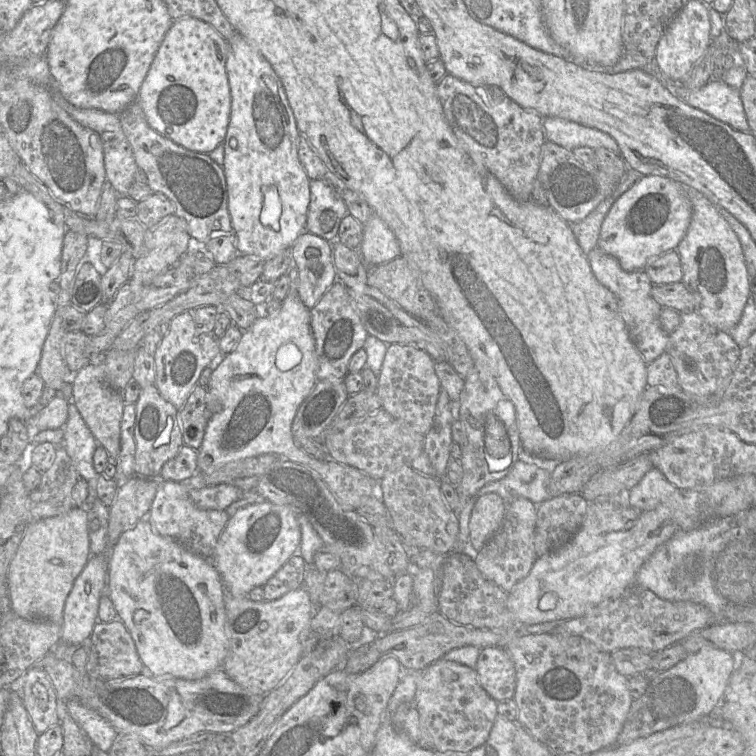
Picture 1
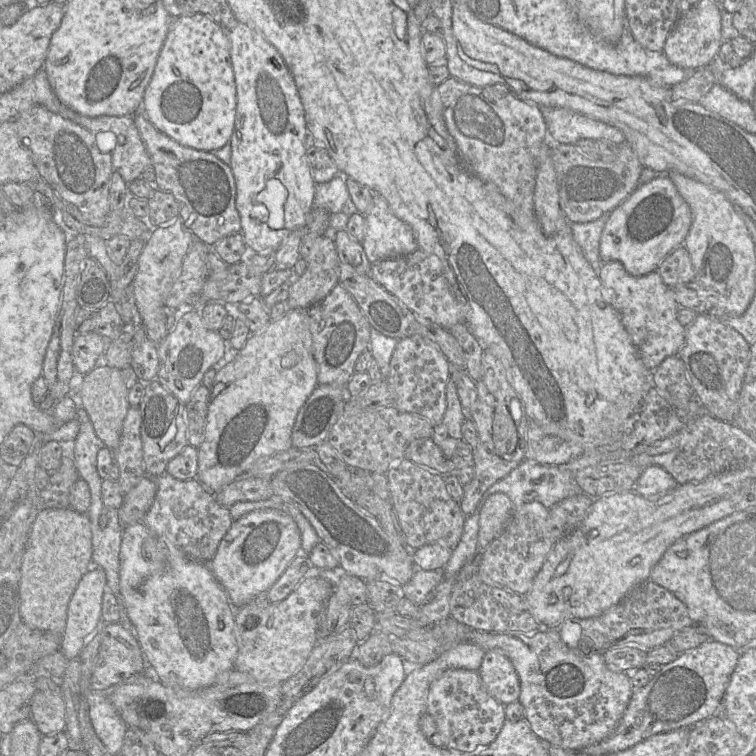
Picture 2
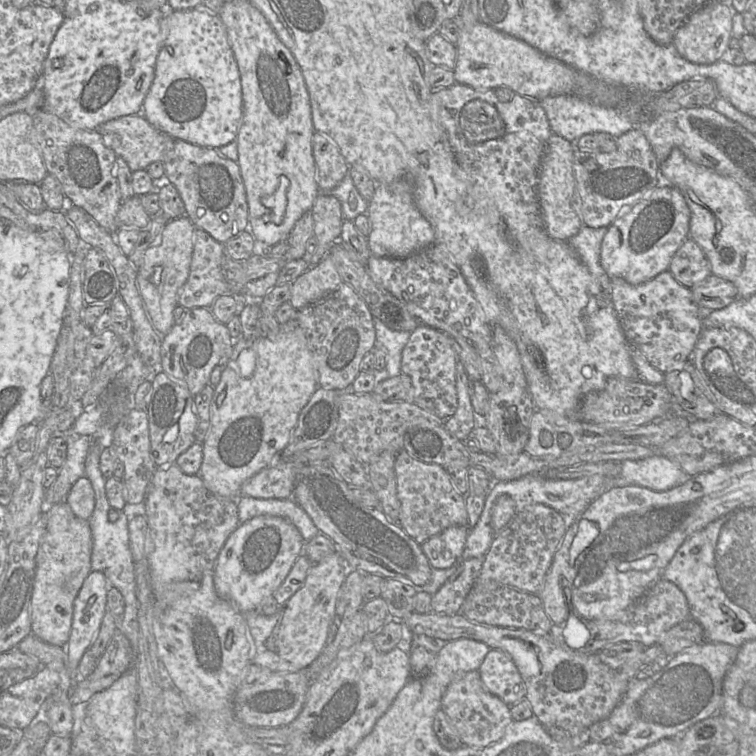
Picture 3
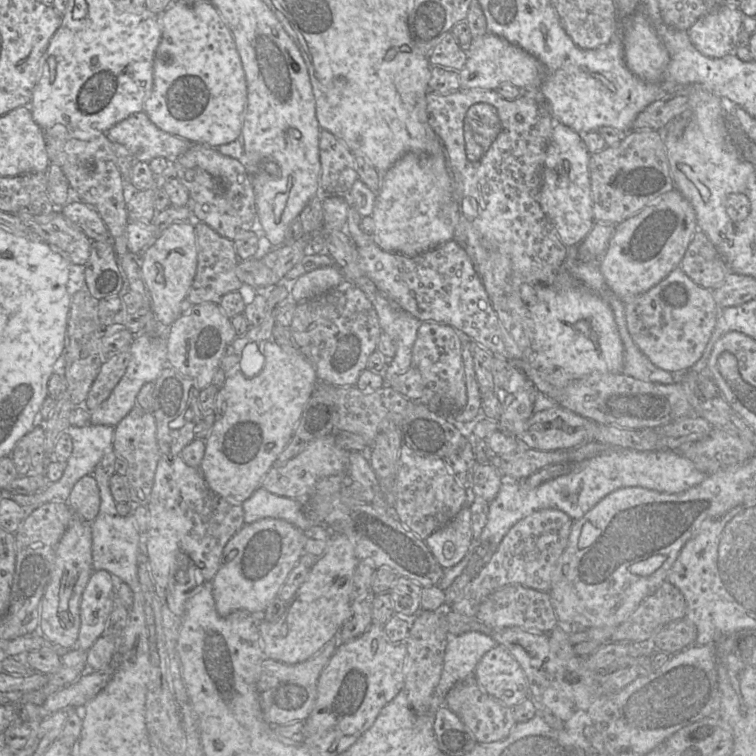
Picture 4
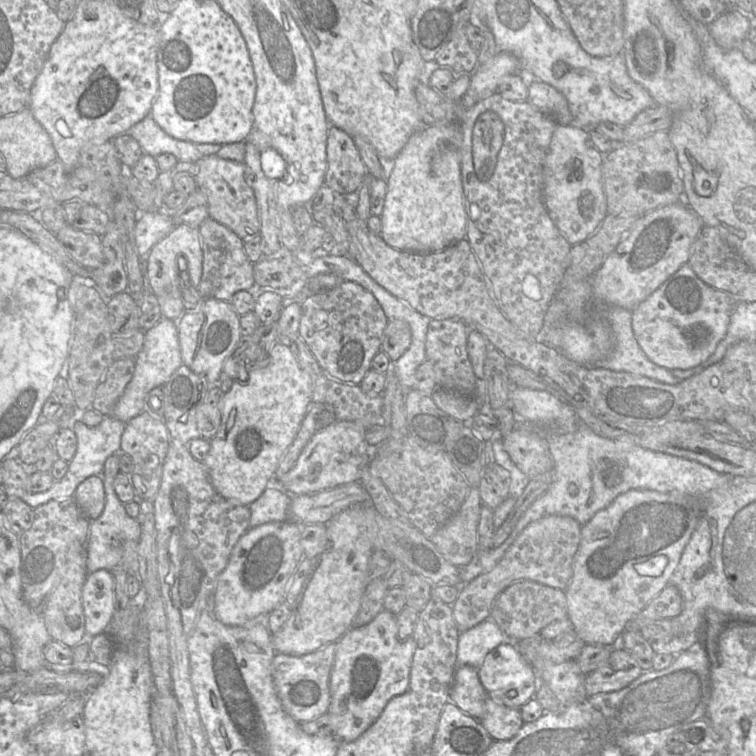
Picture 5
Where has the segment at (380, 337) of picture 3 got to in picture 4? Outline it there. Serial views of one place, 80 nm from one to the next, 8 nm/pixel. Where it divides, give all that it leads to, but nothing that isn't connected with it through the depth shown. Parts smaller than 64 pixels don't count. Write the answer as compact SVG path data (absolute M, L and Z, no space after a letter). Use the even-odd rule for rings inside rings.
M381 293L366 295L377 312L381 331L388 334L396 346L392 362L382 374L385 384L391 383L411 368L412 348L422 321L402 308L392 307Z

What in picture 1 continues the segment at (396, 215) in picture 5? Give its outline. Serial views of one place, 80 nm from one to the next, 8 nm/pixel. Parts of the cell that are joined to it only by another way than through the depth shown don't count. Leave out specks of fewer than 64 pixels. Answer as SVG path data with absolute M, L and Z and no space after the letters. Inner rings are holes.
M372 214L363 225L359 253L367 266L374 267L399 257L401 248L390 227L380 217Z

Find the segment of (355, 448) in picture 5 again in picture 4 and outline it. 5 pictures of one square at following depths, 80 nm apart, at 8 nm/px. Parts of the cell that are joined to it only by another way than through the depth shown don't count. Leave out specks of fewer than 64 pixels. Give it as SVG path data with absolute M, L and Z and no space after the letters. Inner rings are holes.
M335 433L313 440L294 458L281 466L273 466L264 477L261 487L267 491L296 500L304 500L314 494L318 481L325 477L346 475L350 451L337 446Z

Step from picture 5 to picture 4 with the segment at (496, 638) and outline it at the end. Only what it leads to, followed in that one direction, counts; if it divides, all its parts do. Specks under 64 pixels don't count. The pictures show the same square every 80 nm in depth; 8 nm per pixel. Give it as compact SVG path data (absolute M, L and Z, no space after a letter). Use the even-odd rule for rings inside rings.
M478 631L449 636L441 678L436 687L436 695L443 704L450 689L457 682L473 676L483 655L496 645L492 637Z

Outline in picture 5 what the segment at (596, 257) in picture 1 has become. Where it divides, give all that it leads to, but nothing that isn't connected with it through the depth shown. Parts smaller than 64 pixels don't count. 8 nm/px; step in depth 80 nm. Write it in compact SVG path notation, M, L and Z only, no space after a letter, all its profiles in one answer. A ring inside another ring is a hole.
M686 263L631 311L633 333L654 364L669 370L689 369L714 353L727 333L735 304L730 293L704 283Z

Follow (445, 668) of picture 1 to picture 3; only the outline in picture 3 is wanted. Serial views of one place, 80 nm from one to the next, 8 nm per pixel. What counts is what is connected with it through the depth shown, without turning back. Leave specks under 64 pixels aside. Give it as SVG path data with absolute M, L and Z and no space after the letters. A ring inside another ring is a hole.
M478 670L459 676L447 687L440 709L458 731L465 747L481 748L500 740L513 720L510 706L485 688Z

